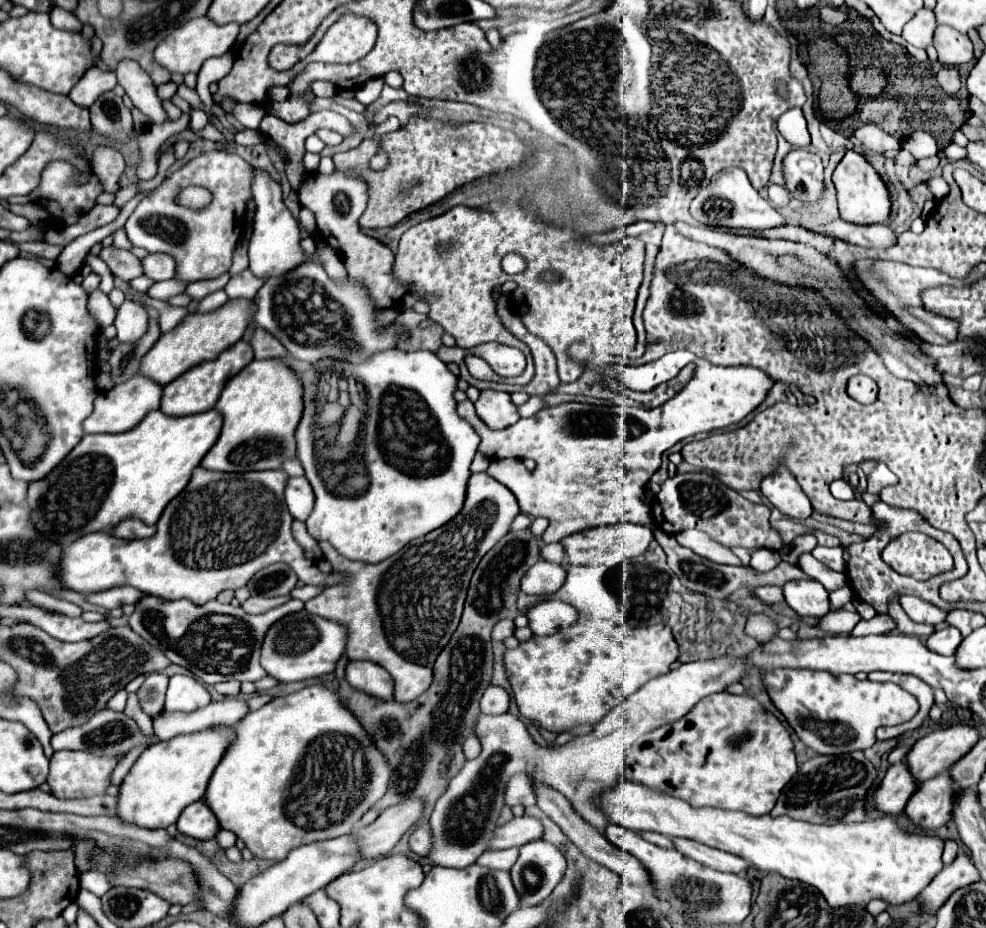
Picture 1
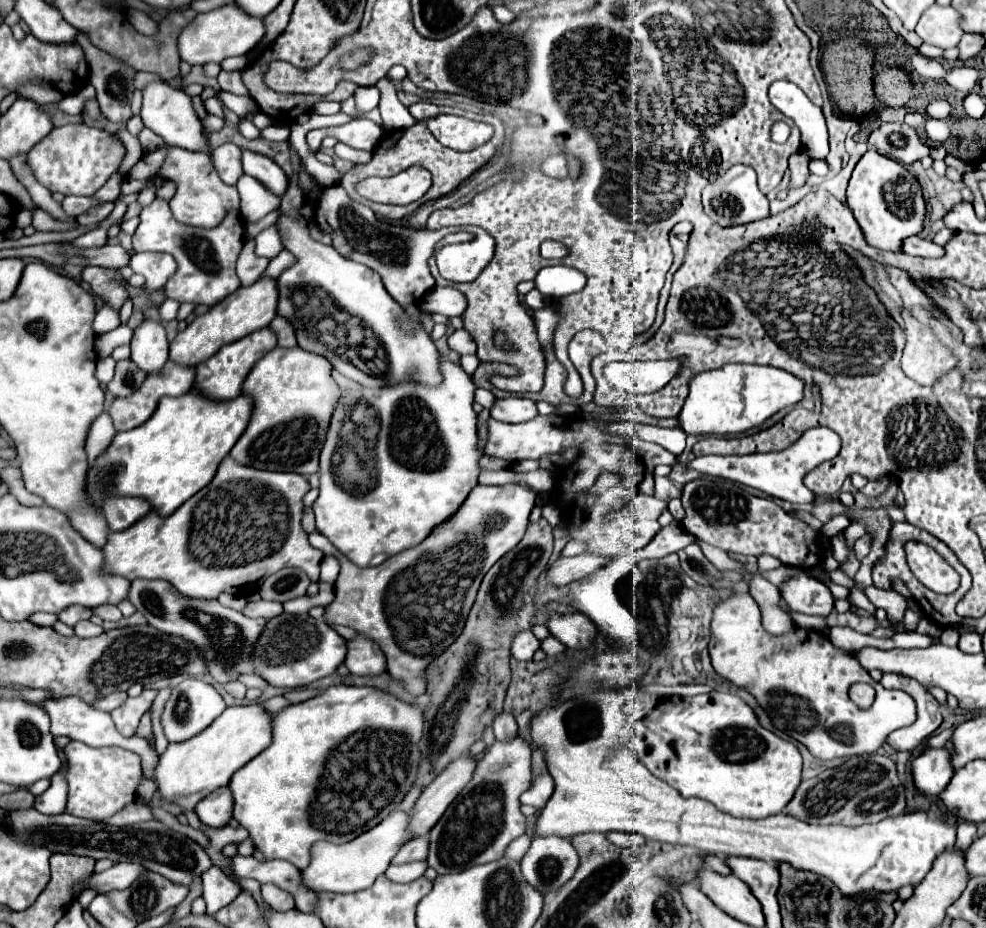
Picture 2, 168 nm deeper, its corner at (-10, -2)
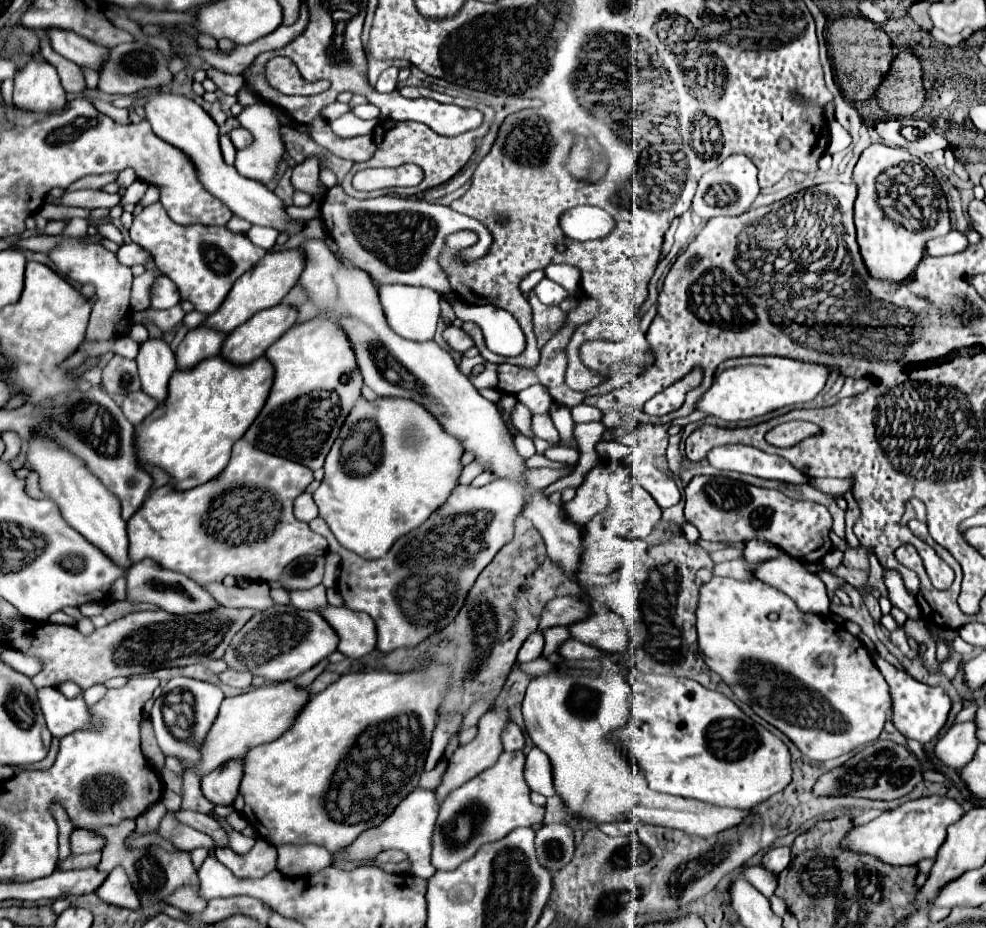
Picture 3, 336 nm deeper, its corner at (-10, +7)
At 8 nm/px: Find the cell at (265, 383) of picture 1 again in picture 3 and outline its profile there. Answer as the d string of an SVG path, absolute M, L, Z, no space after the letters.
M315 316L291 326L269 346L265 356L275 368L275 382L261 414L243 438L265 452L317 470L323 466L351 408L361 398L363 376L359 376L351 340L343 336L343 328L331 316Z

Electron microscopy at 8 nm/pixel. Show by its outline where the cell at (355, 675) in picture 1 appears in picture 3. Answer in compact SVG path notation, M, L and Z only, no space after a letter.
M327 604L325 608L319 608L317 612L327 620L327 624L339 636L337 650L343 652L345 656L361 658L375 648L377 644L375 622L365 612L353 612L345 606L337 608L331 604Z

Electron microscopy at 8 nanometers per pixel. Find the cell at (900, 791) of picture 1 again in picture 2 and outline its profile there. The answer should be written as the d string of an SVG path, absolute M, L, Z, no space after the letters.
M927 749L911 761L913 785L919 795L935 797L947 787L953 777L949 759L951 753L947 749Z

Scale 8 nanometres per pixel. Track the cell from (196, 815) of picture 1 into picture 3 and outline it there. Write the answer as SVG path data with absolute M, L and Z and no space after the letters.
M243 758L229 760L227 764L211 770L201 780L201 790L213 804L233 804L243 778Z

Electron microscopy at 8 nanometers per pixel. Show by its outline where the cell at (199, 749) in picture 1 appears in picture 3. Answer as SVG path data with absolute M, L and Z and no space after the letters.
M279 682L271 686L261 686L253 688L251 692L225 698L219 710L219 716L201 748L203 760L199 766L183 766L185 770L193 770L199 776L205 776L219 764L225 764L227 760L241 758L245 756L251 748L263 744L263 742L273 742L279 738L285 728L291 728L291 722L295 722L295 716L303 710L303 704L307 702L309 692L305 688L299 688L295 682Z

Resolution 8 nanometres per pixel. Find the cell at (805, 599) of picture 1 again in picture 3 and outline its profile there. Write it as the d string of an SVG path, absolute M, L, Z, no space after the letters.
M781 554L753 566L755 578L785 592L801 612L829 614L829 596L817 574L811 574L795 558Z

